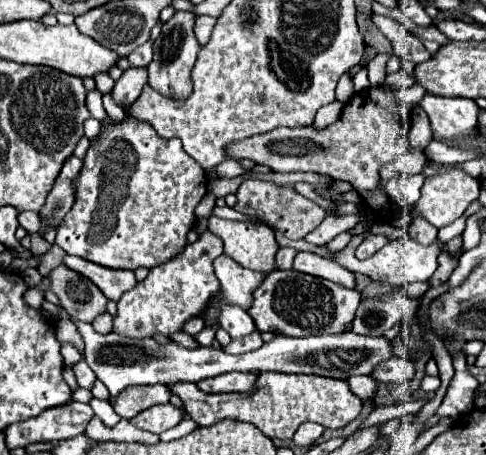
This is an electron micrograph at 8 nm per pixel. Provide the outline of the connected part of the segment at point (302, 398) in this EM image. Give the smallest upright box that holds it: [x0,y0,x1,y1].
[169,373,361,439]

